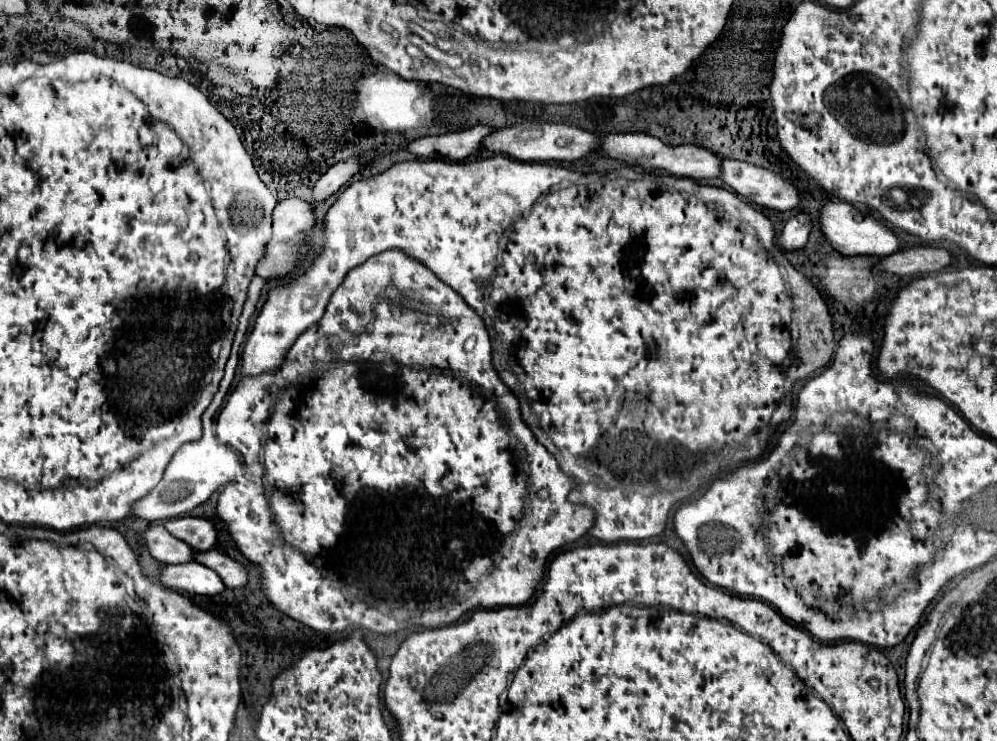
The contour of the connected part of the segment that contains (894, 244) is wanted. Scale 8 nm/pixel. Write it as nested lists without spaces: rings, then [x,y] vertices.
[[[827,203],[819,211],[819,223],[821,223],[821,233],[829,241],[829,245],[839,251],[841,255],[891,255],[899,249],[899,239],[879,221],[873,217],[865,217],[857,207],[849,203]]]

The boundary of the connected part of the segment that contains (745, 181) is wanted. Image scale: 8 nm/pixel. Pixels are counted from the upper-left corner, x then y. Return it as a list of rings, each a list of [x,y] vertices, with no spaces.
[[[725,159],[721,165],[721,179],[751,203],[777,211],[789,211],[799,205],[799,193],[787,179],[751,163]]]

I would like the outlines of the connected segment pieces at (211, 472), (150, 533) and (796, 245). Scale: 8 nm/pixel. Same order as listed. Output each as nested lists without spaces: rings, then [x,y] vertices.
[[[253,277],[251,285],[249,285],[249,293],[247,293],[247,301],[245,301],[245,307],[243,307],[243,313],[239,317],[239,329],[235,333],[235,341],[233,341],[233,349],[231,349],[231,357],[225,365],[225,377],[221,379],[221,385],[219,385],[219,391],[215,393],[211,405],[205,409],[203,413],[203,437],[199,441],[193,441],[193,443],[187,443],[183,445],[175,455],[173,459],[169,461],[167,469],[165,469],[165,475],[161,479],[161,483],[157,487],[153,487],[153,491],[149,491],[149,495],[145,495],[145,499],[139,499],[137,503],[133,503],[133,517],[139,517],[139,519],[145,519],[145,521],[165,521],[165,519],[175,519],[175,517],[181,517],[185,515],[187,511],[195,509],[197,505],[205,503],[213,491],[217,491],[219,487],[227,485],[229,481],[233,481],[239,471],[243,469],[237,453],[233,449],[229,449],[225,443],[219,441],[217,433],[215,433],[215,415],[231,387],[231,381],[233,381],[233,375],[235,375],[235,367],[239,363],[239,353],[241,353],[241,345],[243,345],[243,339],[245,339],[245,333],[247,333],[247,327],[249,327],[249,317],[253,315],[255,311],[255,303],[259,301],[259,295],[265,287],[265,279],[261,277]]]
[[[149,525],[141,539],[147,551],[161,563],[187,563],[193,561],[193,549],[179,539],[173,539],[161,525]]]
[[[799,213],[795,217],[791,217],[781,235],[777,237],[777,245],[783,249],[783,251],[797,251],[801,249],[805,243],[807,243],[807,237],[809,237],[809,231],[811,231],[811,221],[805,213]]]

